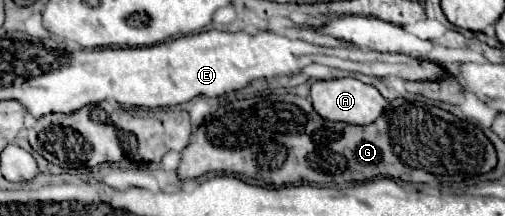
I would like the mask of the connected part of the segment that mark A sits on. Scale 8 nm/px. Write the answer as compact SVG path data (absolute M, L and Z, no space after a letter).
M331 78L319 80L311 86L311 100L315 112L331 122L349 122L349 124L371 124L390 108L390 103L379 94L375 86L363 84L357 78Z

